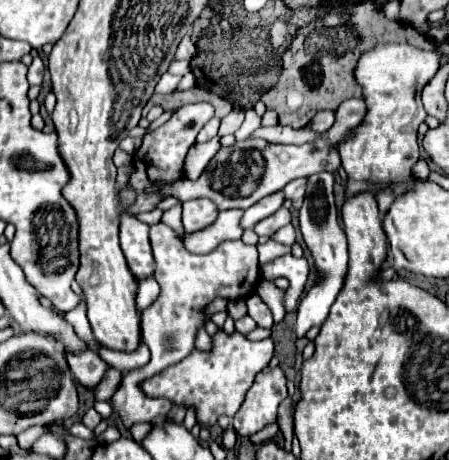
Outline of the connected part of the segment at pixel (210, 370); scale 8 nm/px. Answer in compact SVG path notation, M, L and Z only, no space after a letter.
M222 330L212 338L214 350L212 352L192 352L182 364L176 364L172 368L166 368L164 372L152 376L142 384L144 392L148 396L164 396L172 400L174 404L186 404L196 406L198 424L212 426L216 420L226 414L234 416L240 404L244 402L244 394L254 384L256 374L260 374L268 362L272 360L272 338L252 342L240 332L234 332L232 336L226 336Z

